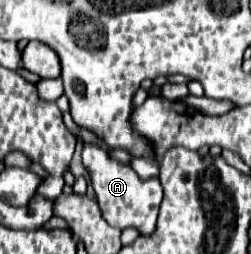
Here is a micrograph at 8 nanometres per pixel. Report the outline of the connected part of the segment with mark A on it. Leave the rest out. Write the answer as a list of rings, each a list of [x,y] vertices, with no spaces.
[[[84,144],[82,160],[92,178],[92,188],[96,192],[96,200],[102,210],[102,218],[118,230],[136,228],[140,232],[140,236],[150,236],[156,230],[158,208],[160,208],[160,202],[164,196],[160,180],[158,178],[142,180],[130,168],[130,164],[122,164],[122,162],[110,158],[104,150],[100,150],[98,146],[92,146],[92,144]]]

